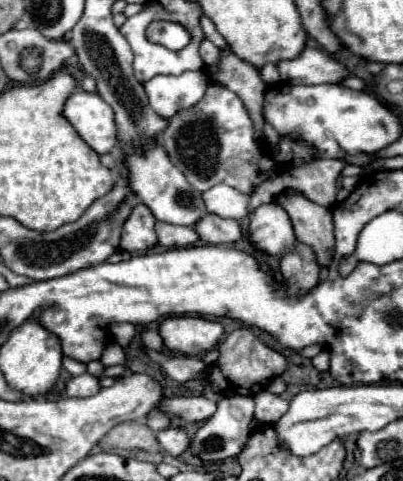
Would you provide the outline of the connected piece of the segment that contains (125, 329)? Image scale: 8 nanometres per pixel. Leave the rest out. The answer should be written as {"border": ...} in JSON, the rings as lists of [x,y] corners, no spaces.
{"border":[[[117,324],[117,326],[113,326],[113,338],[123,348],[127,348],[135,336],[137,336],[137,330],[135,330],[133,324]]]}

